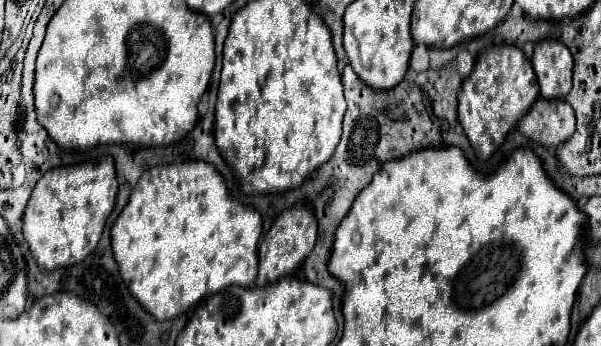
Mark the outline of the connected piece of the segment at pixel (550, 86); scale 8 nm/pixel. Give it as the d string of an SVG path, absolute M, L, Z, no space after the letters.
M543 39L535 43L533 57L531 57L541 97L565 97L571 89L571 69L573 57L569 49L557 39Z

